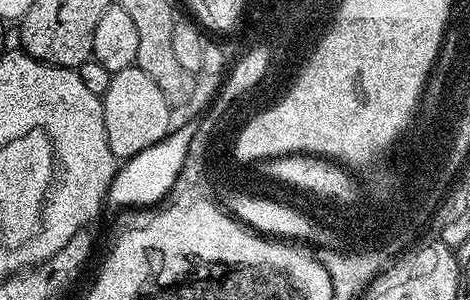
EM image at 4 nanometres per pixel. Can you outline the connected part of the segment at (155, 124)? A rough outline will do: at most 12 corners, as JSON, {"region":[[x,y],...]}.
{"region":[[146,71],[113,73],[102,100],[117,159],[170,133],[173,106]]}

